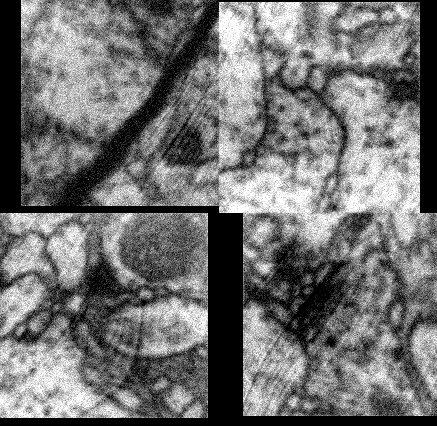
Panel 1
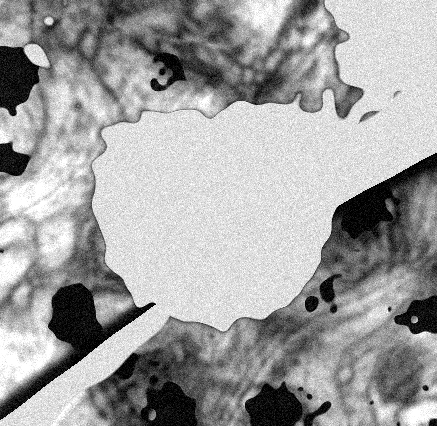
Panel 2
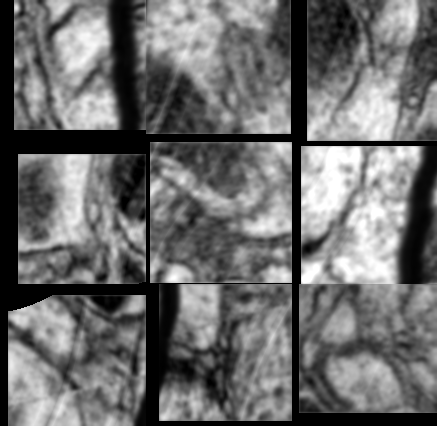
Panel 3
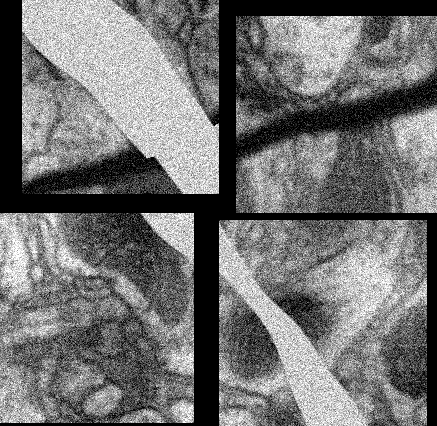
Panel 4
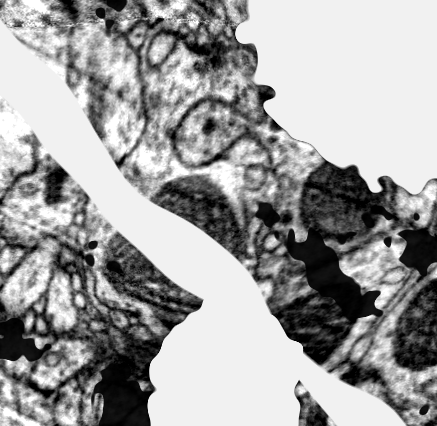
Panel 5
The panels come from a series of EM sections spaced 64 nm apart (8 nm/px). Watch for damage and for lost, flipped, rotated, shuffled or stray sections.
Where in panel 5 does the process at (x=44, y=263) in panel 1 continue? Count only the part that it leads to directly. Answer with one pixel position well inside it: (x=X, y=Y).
(x=10, y=257)

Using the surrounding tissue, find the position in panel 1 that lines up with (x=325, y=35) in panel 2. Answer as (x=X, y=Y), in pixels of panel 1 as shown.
(x=374, y=247)

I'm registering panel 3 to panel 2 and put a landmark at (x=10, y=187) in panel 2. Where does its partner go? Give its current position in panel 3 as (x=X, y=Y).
(x=329, y=252)

